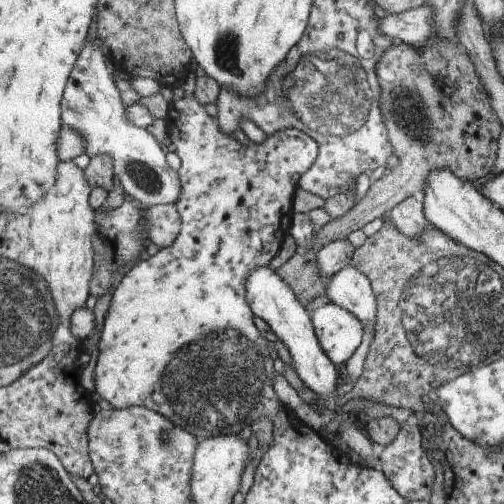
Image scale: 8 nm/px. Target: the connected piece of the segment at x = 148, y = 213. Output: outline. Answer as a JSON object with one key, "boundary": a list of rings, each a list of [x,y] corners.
{"boundary":[[[175,204],[158,205],[144,210],[149,239],[159,249],[175,244],[181,232],[181,216]]]}

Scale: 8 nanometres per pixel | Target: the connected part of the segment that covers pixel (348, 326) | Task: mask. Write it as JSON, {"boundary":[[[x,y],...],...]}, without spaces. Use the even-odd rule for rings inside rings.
{"boundary":[[[333,302],[312,314],[313,326],[323,350],[334,363],[348,363],[363,342],[363,322],[353,312]]]}

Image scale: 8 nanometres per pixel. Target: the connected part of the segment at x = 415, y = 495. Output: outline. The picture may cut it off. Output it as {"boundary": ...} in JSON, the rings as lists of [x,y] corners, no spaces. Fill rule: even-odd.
{"boundary":[[[412,414],[400,427],[395,438],[388,445],[384,445],[380,453],[380,471],[392,483],[393,490],[396,490],[397,494],[400,494],[401,498],[406,501],[428,500],[434,478],[431,462],[421,449],[419,423],[419,420]]]}

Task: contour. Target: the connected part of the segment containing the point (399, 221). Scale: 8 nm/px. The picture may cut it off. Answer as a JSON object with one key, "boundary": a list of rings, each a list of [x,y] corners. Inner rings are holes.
{"boundary":[[[409,196],[389,211],[395,228],[407,238],[417,238],[425,228],[432,225],[424,216],[424,204],[421,196]]]}

